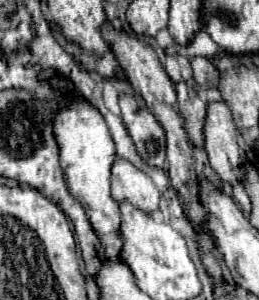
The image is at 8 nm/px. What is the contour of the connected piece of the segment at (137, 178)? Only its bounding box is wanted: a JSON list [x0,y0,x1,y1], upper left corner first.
[111,157,159,213]

